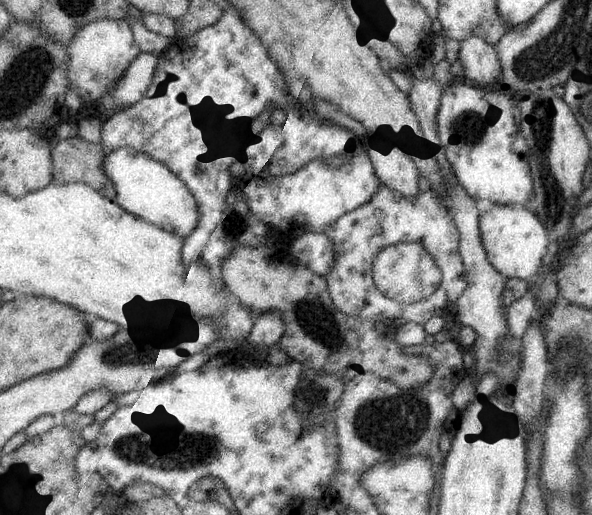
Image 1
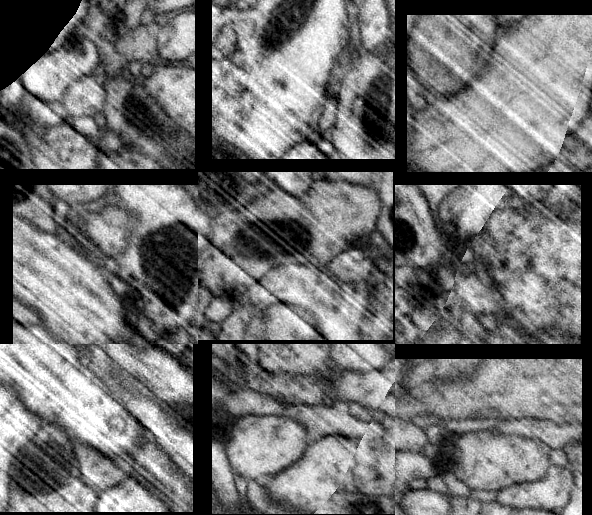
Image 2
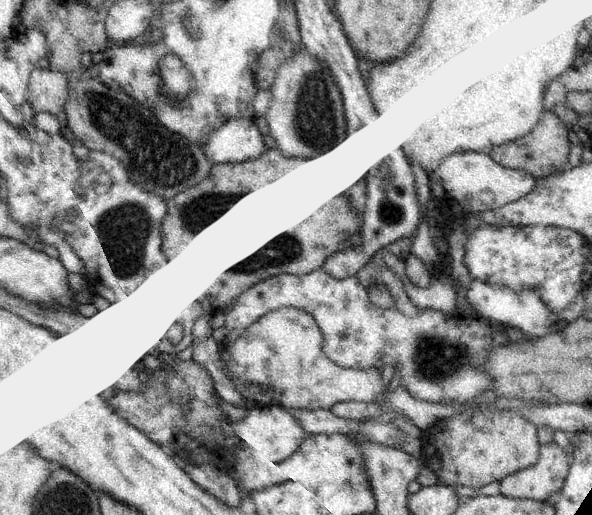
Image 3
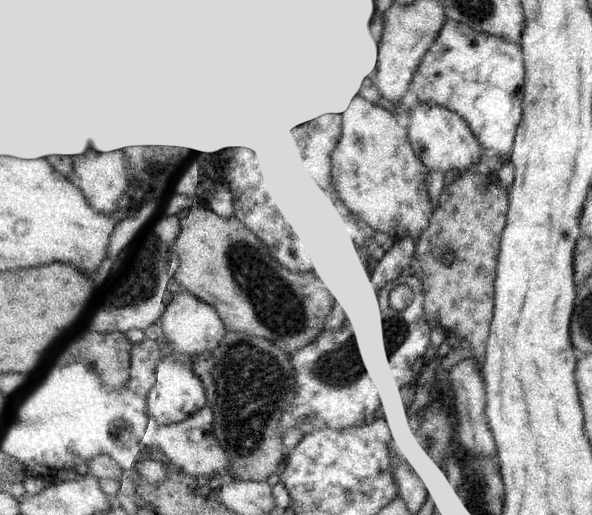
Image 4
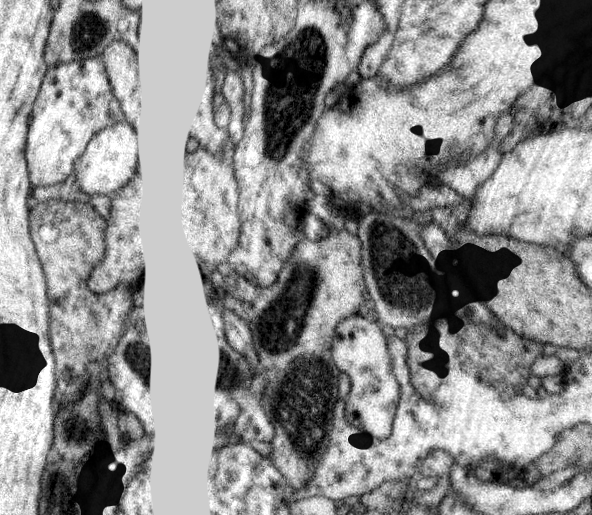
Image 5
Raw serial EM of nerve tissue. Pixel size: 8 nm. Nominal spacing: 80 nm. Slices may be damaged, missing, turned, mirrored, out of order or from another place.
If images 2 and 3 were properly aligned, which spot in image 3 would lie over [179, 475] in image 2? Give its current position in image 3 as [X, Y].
[198, 501]

